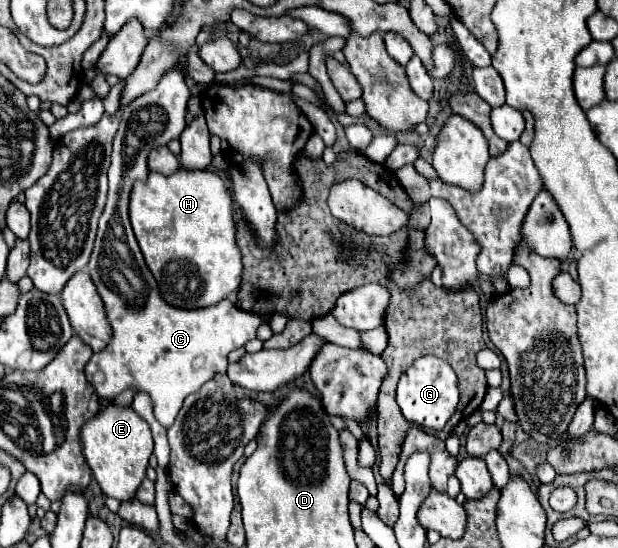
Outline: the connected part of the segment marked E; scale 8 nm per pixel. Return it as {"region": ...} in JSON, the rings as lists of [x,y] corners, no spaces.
{"region":[[[109,403],[101,407],[101,413],[97,413],[97,417],[89,419],[83,425],[81,439],[83,439],[83,455],[101,491],[117,501],[135,499],[139,485],[145,479],[149,457],[153,453],[153,439],[147,421],[143,421],[131,407],[119,407]]]}

